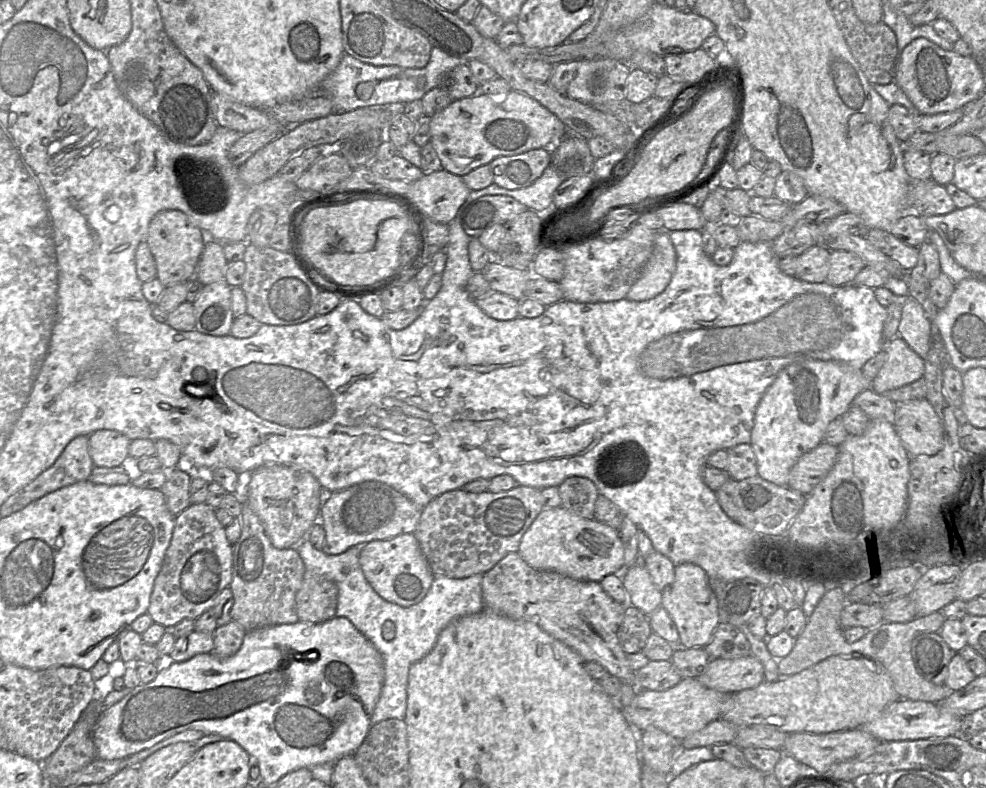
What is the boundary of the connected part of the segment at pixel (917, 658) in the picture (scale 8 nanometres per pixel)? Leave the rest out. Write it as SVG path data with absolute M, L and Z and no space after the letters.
M922 633L911 643L911 655L918 674L935 685L945 684L948 665L954 654L939 633Z

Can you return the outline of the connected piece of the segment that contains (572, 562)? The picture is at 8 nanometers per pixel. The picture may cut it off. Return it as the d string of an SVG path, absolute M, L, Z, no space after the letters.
M555 507L555 508L544 508L538 516L535 518L533 523L530 525L528 530L524 533L521 538L518 553L521 558L532 568L542 570L542 571L553 571L559 574L568 576L570 578L576 580L586 580L586 581L595 581L600 582L605 576L609 574L620 574L624 571L624 548L620 538L619 531L610 527L607 524L604 524L596 519L586 519L580 517L569 510L563 507Z

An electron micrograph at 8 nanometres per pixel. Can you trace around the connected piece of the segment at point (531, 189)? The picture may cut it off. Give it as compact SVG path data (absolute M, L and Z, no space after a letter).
M550 164L542 175L528 187L509 190L492 183L481 190L471 190L466 202L472 202L485 195L505 195L516 199L528 209L543 215L550 208L555 207L553 204L553 194L567 178L569 177L566 177L563 172Z

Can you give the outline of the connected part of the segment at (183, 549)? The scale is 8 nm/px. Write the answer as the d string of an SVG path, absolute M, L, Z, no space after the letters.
M207 503L191 504L176 516L175 526L151 593L147 614L153 622L171 628L184 619L196 620L216 604L216 599L232 581L233 544L226 536L225 527Z

